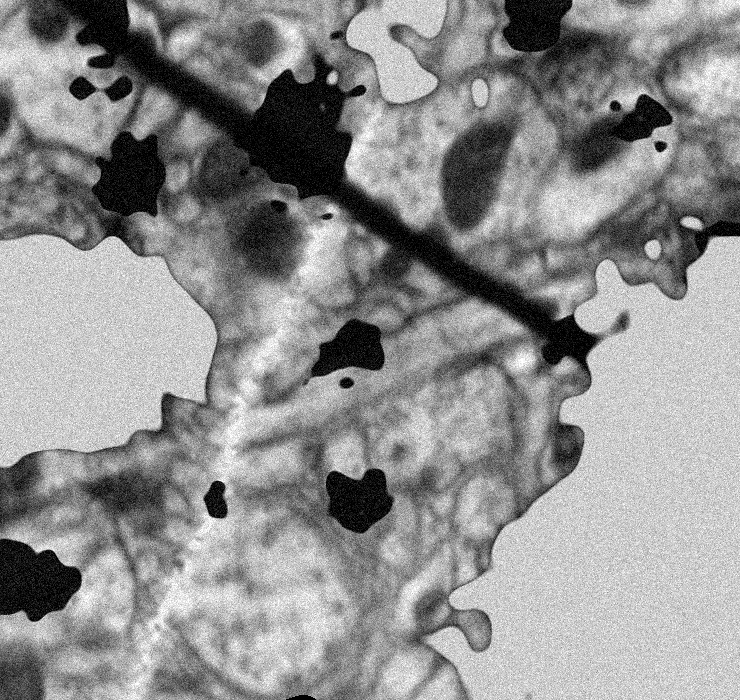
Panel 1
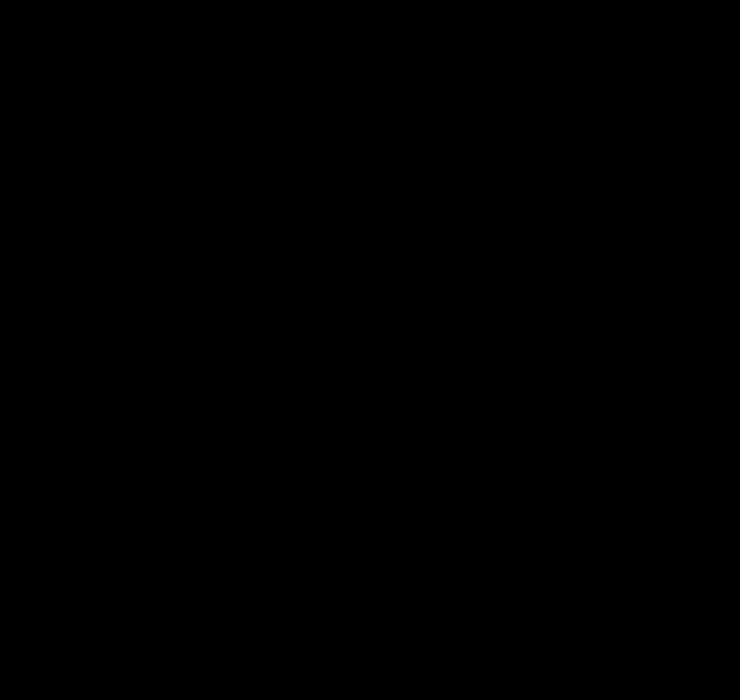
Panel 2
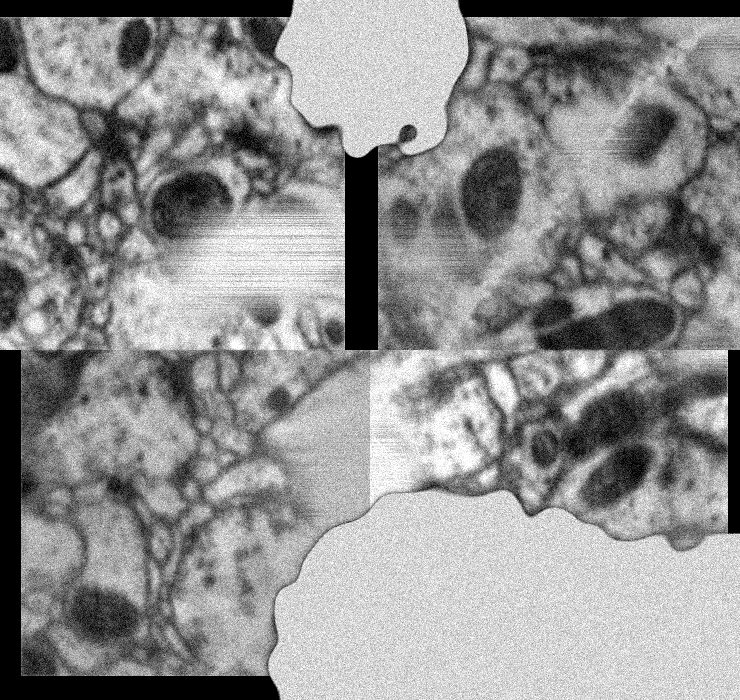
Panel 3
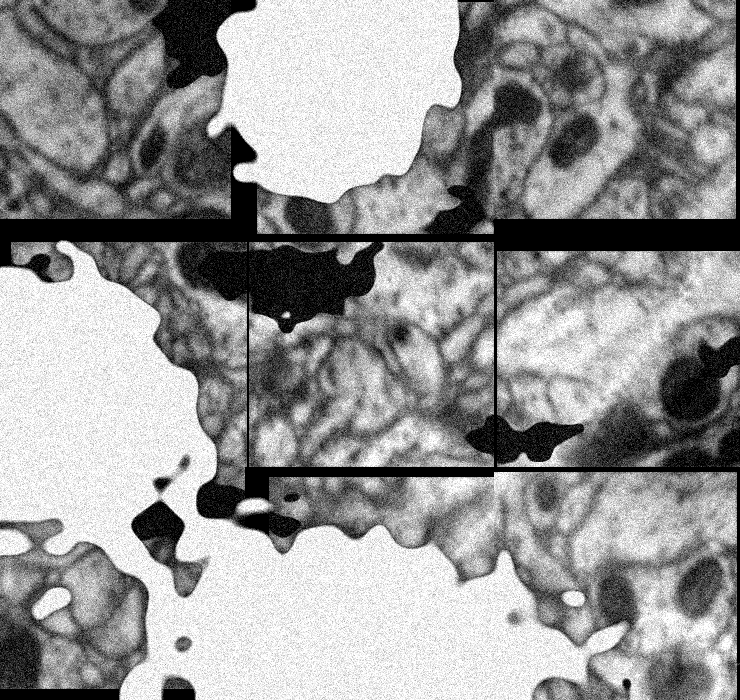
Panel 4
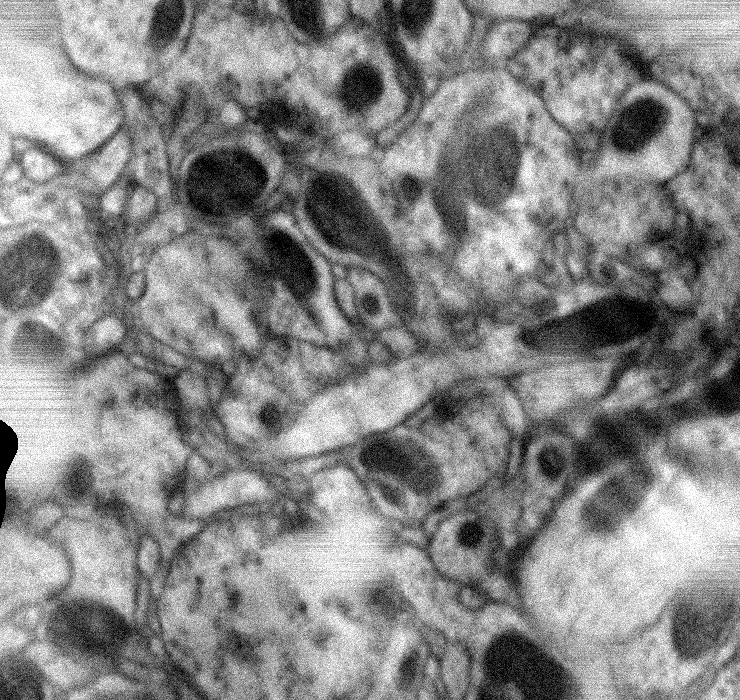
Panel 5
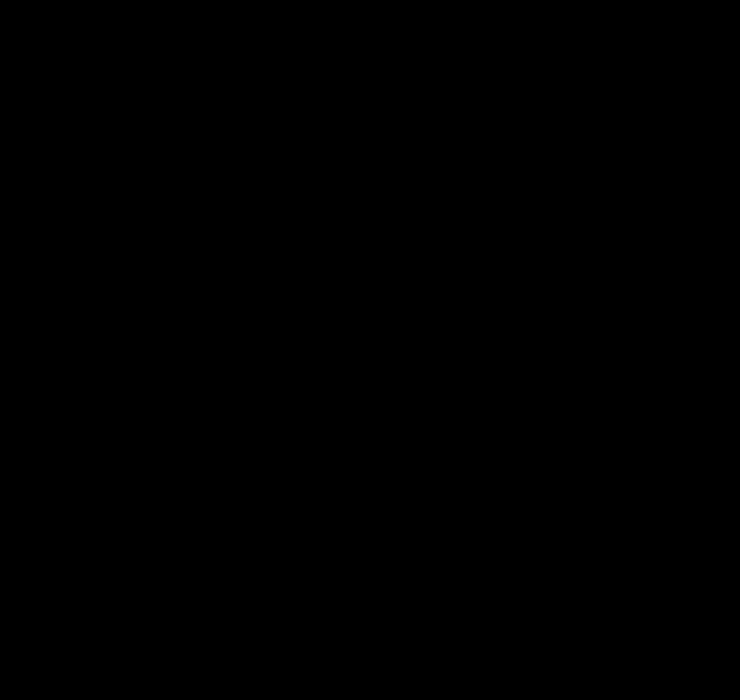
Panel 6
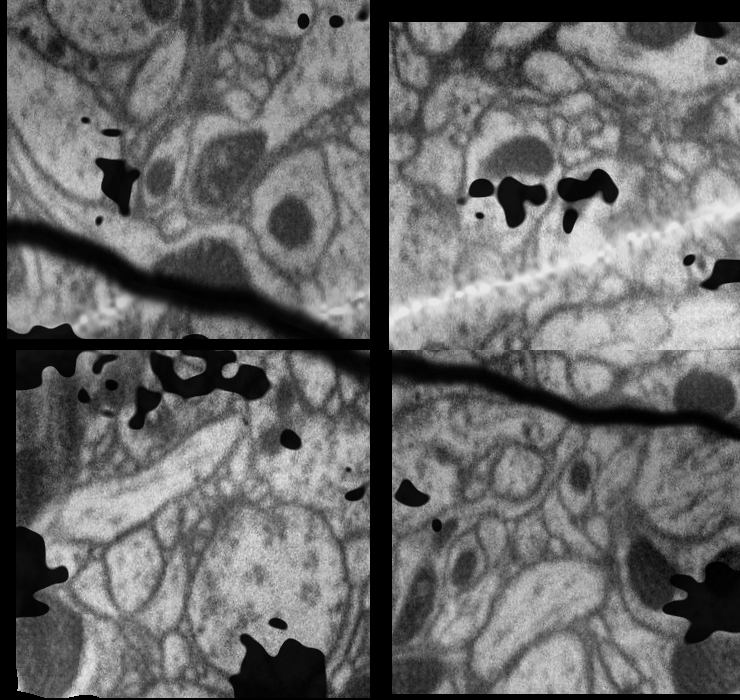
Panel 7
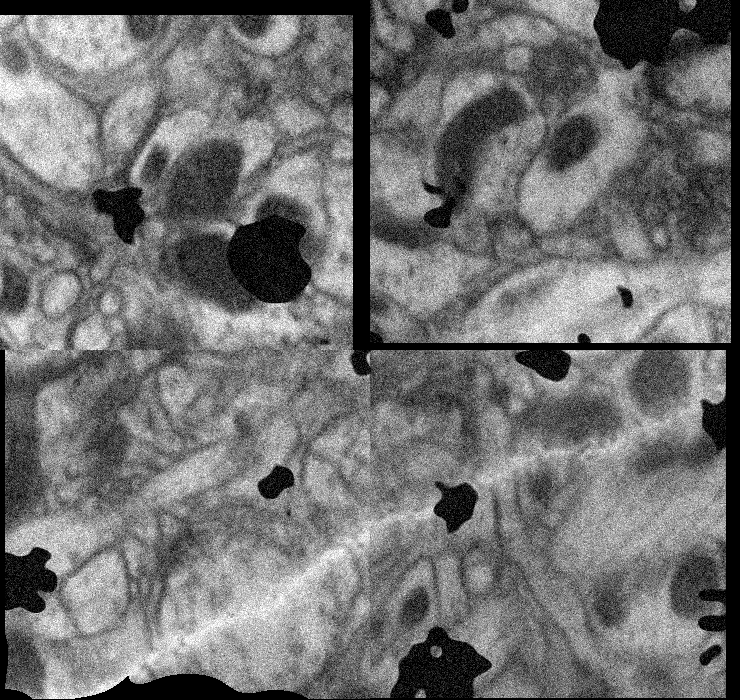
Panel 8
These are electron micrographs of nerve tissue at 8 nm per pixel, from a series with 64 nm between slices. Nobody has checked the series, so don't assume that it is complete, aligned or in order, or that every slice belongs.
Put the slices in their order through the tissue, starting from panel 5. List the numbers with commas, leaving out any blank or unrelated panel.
5, 3, 1, 8, 4, 7

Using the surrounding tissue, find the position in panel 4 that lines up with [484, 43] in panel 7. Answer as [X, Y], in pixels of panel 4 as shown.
[483, 14]

